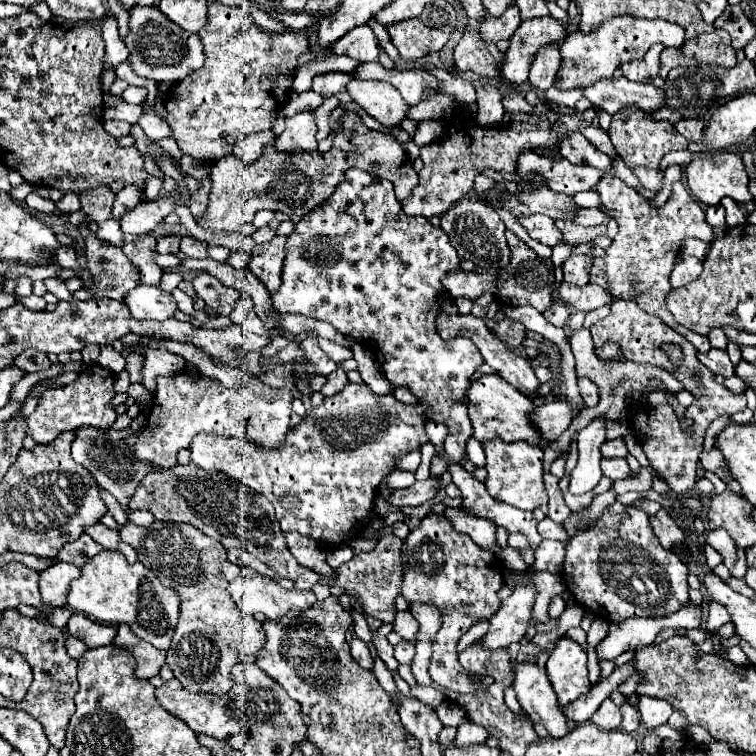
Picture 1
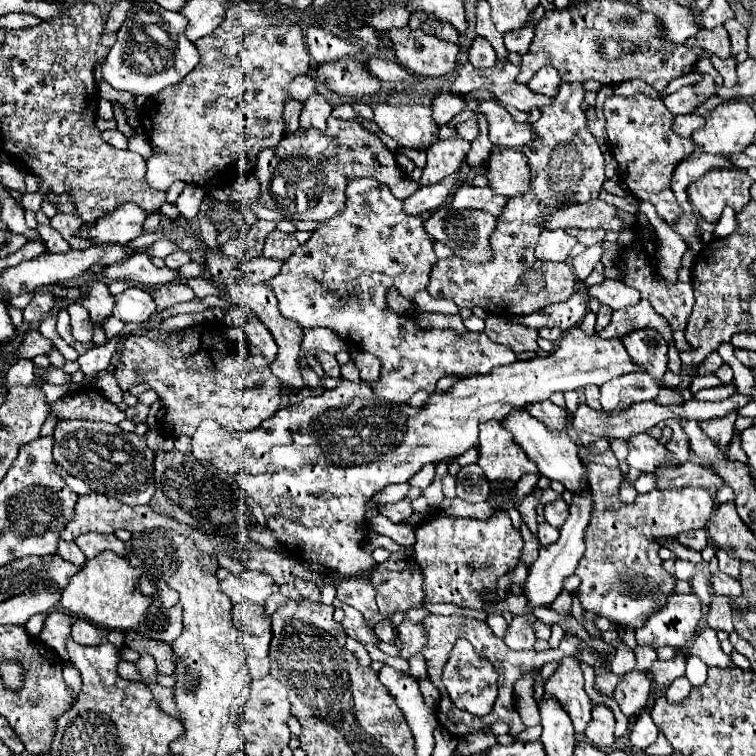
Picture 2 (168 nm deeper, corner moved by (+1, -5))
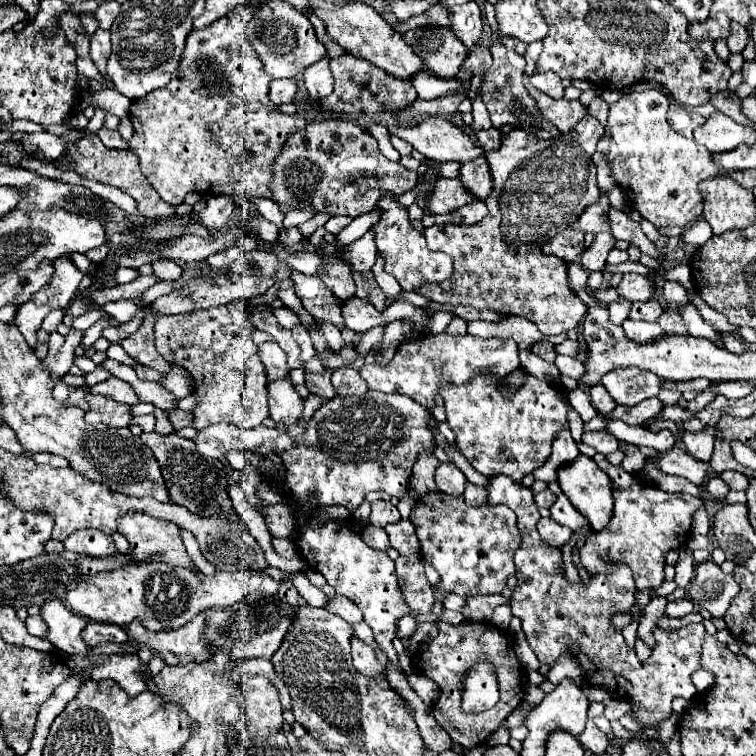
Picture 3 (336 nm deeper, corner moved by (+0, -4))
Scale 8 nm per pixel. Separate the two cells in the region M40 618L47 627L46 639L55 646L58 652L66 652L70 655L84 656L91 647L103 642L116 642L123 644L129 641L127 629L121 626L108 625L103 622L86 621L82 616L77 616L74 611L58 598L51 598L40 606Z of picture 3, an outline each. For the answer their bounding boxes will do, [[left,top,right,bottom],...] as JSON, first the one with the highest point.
[[39,598,91,656],[81,621,130,647]]

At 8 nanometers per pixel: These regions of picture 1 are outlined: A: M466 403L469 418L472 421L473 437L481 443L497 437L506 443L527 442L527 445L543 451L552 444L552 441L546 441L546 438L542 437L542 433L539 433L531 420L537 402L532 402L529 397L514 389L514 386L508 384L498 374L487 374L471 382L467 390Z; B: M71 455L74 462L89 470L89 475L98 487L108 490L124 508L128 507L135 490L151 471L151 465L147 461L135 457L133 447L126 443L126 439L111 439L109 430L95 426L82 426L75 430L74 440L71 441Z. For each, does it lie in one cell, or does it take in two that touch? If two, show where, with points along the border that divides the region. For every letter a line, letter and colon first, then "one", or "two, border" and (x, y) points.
A: one
B: one

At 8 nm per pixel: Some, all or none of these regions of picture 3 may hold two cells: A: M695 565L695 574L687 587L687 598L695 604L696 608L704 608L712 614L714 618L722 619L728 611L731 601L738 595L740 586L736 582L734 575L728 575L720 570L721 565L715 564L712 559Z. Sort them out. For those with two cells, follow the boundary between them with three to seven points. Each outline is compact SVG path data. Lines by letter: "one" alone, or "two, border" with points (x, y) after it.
A: one

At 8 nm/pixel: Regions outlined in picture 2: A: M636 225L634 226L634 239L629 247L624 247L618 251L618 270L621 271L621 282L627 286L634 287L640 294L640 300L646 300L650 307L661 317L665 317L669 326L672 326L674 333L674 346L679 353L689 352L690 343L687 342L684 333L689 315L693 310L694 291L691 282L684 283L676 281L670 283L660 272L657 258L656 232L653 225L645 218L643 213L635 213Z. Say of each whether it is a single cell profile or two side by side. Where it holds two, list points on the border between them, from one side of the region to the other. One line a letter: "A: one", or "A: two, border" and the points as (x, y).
A: one

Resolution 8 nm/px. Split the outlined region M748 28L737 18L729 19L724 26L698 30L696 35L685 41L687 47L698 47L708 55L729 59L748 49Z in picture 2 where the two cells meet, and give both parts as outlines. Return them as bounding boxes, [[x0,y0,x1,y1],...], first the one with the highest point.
[[724,18,748,56],[685,26,731,59]]

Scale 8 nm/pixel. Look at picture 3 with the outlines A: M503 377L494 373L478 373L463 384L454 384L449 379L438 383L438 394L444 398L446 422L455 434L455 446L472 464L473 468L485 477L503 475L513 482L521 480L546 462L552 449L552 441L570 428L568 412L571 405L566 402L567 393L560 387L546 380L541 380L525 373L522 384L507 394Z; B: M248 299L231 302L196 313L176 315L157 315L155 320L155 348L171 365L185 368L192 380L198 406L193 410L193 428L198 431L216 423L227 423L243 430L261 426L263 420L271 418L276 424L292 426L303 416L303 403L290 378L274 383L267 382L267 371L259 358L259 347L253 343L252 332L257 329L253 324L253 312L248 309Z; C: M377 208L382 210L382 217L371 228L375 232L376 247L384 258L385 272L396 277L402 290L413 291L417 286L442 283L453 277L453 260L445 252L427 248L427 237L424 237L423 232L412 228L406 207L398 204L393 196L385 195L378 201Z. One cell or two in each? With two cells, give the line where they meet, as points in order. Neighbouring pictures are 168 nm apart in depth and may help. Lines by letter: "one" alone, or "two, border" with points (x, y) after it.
A: one
B: two, border (268, 383), (268, 400), (269, 416)
C: one

